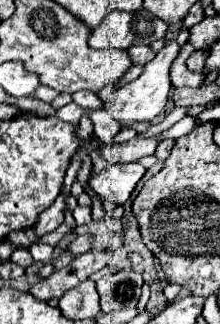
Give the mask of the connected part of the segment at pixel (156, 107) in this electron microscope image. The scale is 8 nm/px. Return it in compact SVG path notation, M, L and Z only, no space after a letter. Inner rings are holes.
M176 39L166 41L166 45L156 53L156 57L144 65L142 75L138 79L134 79L132 83L126 83L124 87L120 87L116 91L116 101L110 107L110 115L114 119L118 119L122 123L122 127L130 127L134 121L152 121L166 105L168 101L168 93L172 89L172 81L170 81L170 69L174 59L180 53L180 45L176 43Z

